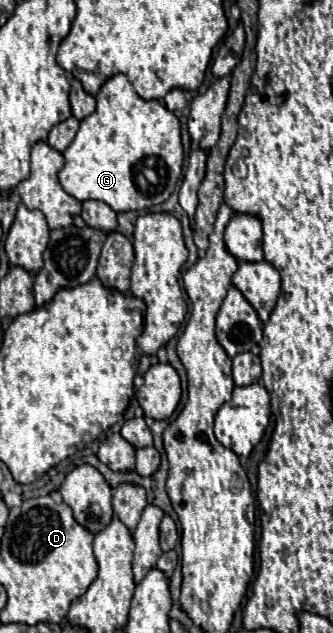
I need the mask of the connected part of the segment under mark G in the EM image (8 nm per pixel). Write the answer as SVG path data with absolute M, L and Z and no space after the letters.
M113 75L97 93L97 109L81 121L73 143L65 149L65 167L59 171L59 183L77 201L103 201L115 213L145 211L161 205L175 191L183 167L183 145L179 119L159 101L143 101L125 75Z

